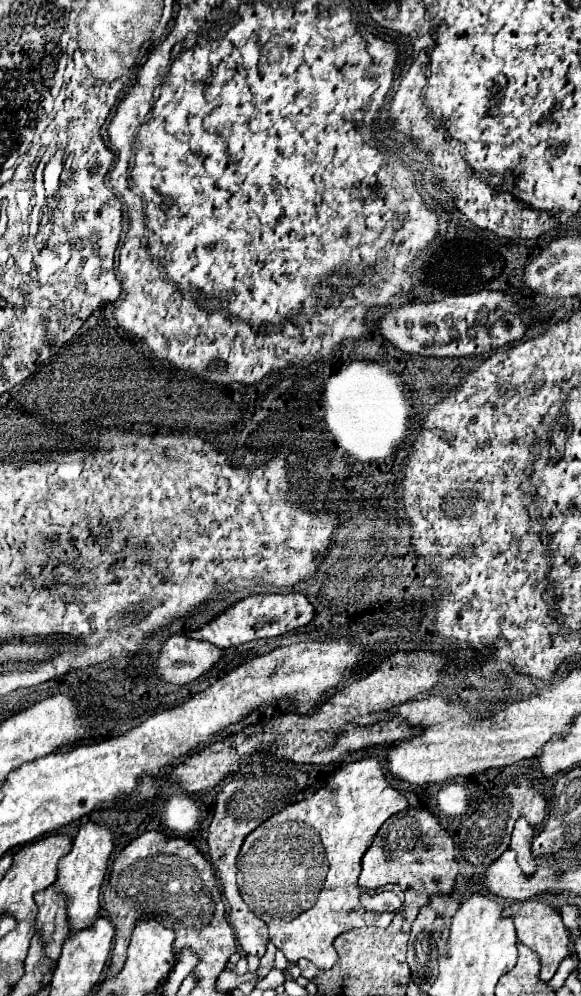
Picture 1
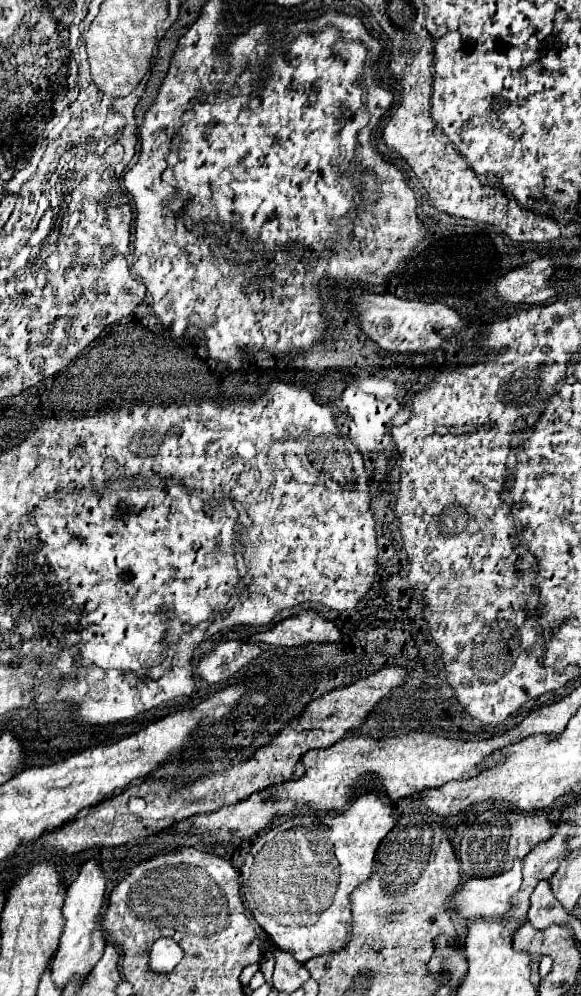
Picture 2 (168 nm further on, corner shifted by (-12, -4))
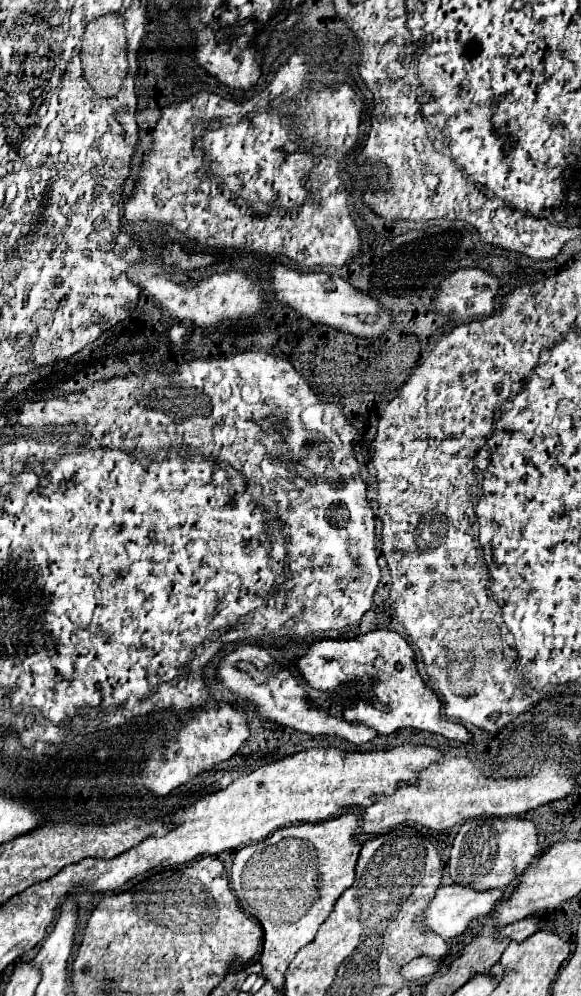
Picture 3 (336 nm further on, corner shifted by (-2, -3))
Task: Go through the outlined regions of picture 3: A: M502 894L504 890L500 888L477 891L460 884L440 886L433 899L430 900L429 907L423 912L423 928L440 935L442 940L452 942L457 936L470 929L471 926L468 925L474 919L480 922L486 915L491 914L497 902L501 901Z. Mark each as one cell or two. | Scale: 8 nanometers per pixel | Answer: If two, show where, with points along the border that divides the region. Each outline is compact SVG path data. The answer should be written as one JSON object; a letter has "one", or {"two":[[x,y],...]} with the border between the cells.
{"A":"one"}

